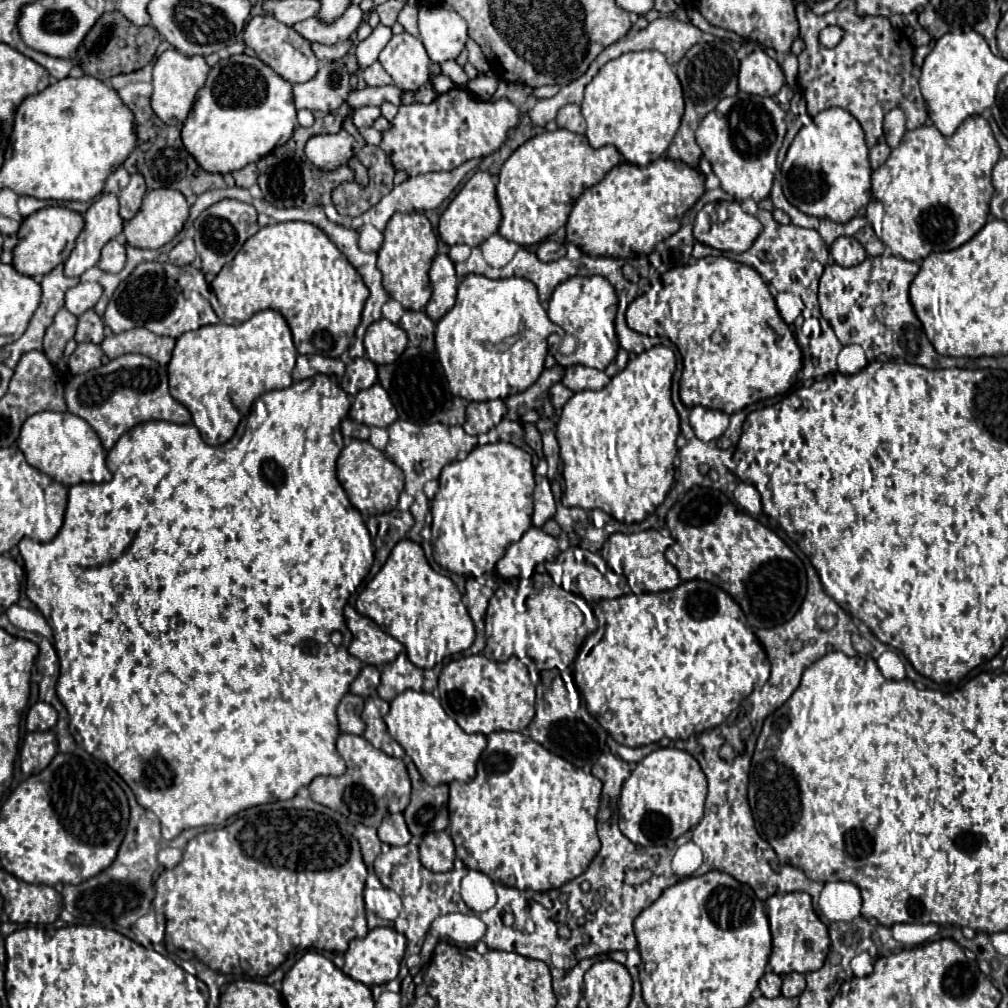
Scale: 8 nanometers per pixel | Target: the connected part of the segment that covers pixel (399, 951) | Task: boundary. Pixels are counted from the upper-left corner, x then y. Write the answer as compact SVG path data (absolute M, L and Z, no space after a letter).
M376 927L364 939L354 939L346 951L346 963L342 971L364 985L382 985L396 979L402 957L406 953L406 937L392 927Z

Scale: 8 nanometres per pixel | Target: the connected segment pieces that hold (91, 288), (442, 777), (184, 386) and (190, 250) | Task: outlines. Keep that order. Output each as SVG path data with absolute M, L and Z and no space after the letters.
M78 283L76 287L66 291L66 299L64 299L64 307L80 317L84 311L92 309L96 305L96 301L100 299L102 289L98 283Z
M404 691L392 703L384 717L390 735L402 745L406 755L414 761L428 785L442 785L452 781L470 781L476 775L476 761L486 747L482 733L468 735L458 723L446 715L440 701L432 693Z
M258 311L240 325L204 325L176 339L168 363L170 395L190 411L192 423L208 445L224 445L256 397L292 385L296 357L292 331L278 311Z
M182 239L172 251L170 251L170 263L174 265L188 265L192 263L196 257L196 249L194 249L194 241L192 239Z

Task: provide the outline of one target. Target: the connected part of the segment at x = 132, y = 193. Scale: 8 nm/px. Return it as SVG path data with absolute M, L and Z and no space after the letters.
M138 173L130 175L130 183L120 191L120 217L122 219L128 221L136 215L144 193L146 193L144 177L140 177Z

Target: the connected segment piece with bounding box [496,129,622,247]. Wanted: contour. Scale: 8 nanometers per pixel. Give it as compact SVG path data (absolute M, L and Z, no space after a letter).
M568 129L544 131L518 147L500 169L496 197L502 211L498 233L520 247L536 245L556 233L570 215L578 195L596 185L614 165L622 161L616 147L606 145L592 149L586 135Z

